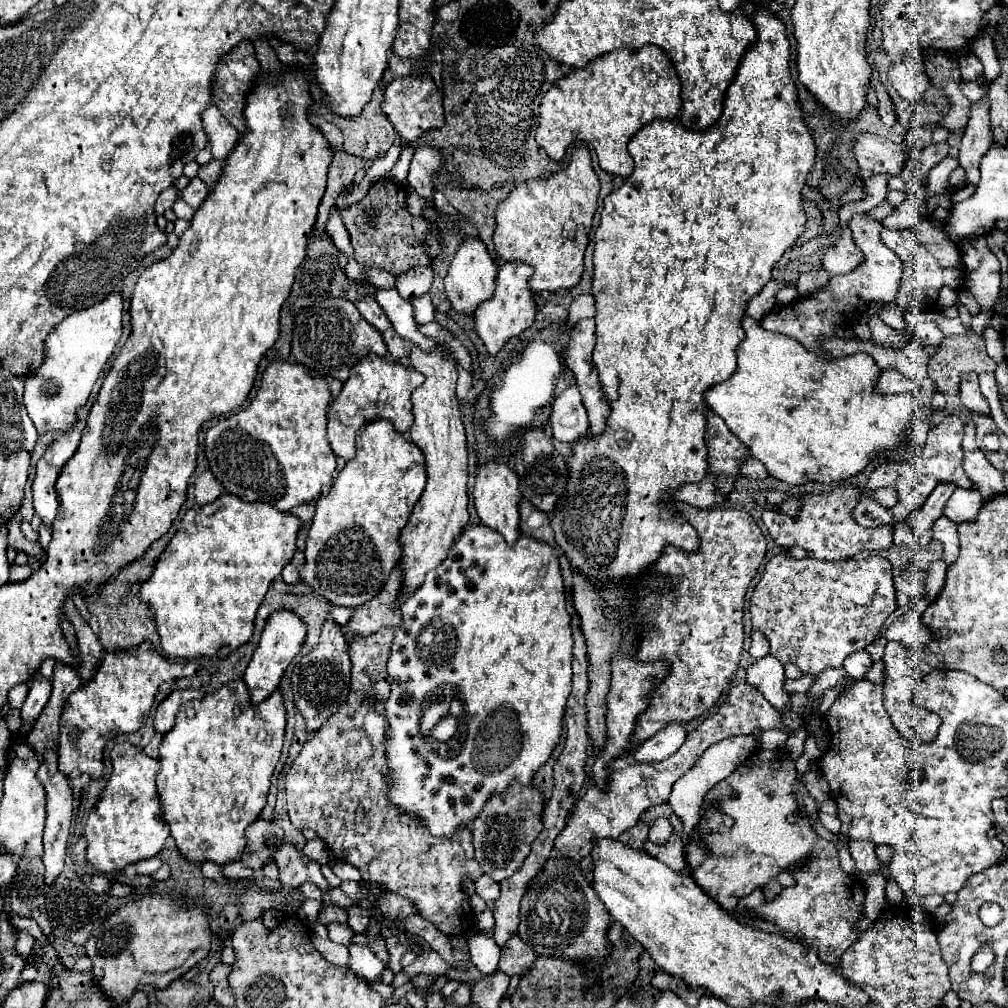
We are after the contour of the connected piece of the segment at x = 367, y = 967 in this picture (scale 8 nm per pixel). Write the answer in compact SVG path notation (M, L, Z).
M356 943L350 945L350 961L348 961L348 967L354 973L366 977L366 981L370 981L371 983L379 983L379 977L385 970L384 963L377 959L368 947L356 945Z

